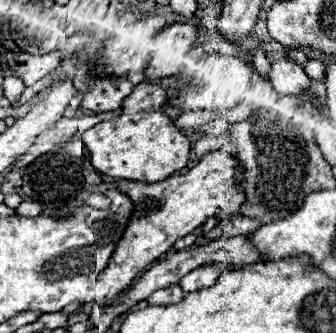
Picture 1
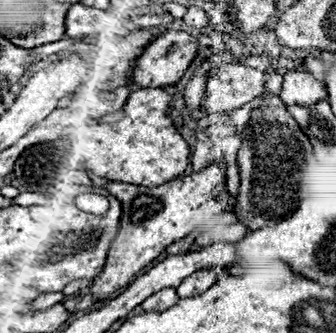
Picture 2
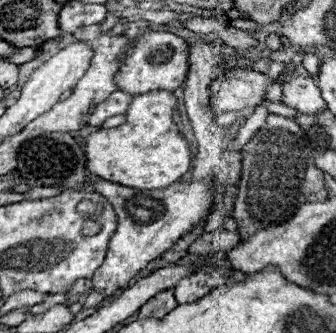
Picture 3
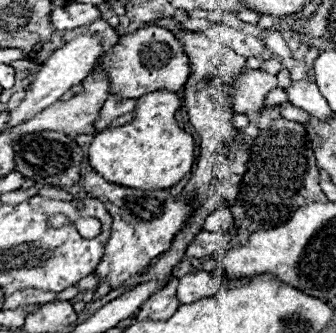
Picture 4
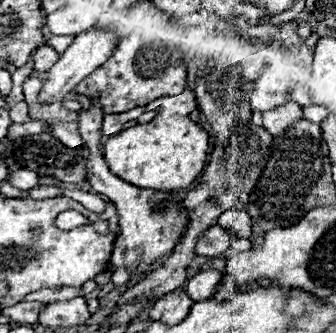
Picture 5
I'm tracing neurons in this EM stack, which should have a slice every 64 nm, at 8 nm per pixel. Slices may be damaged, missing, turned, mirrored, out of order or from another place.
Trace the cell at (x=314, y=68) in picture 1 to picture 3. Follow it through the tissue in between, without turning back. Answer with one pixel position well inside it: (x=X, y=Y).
(x=311, y=63)

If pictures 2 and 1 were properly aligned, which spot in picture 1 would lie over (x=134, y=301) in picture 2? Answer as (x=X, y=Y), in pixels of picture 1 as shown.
(x=138, y=297)

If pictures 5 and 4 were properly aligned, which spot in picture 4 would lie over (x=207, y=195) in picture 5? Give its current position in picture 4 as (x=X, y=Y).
(x=194, y=197)

